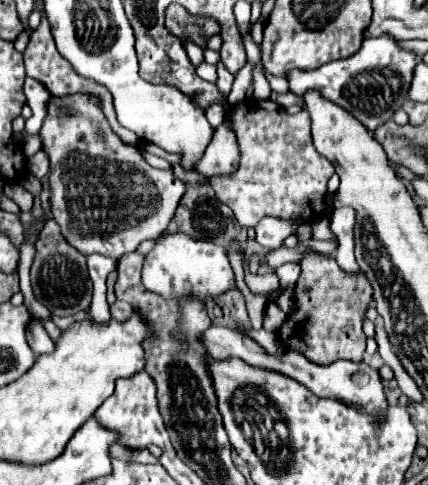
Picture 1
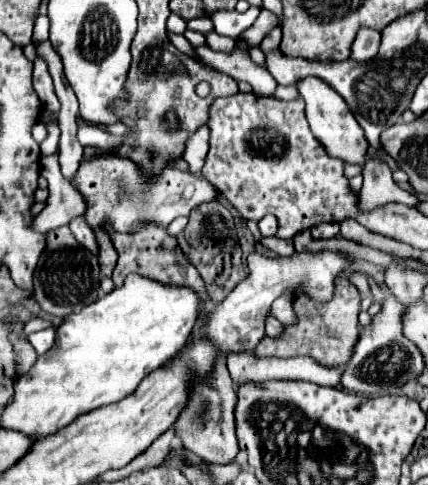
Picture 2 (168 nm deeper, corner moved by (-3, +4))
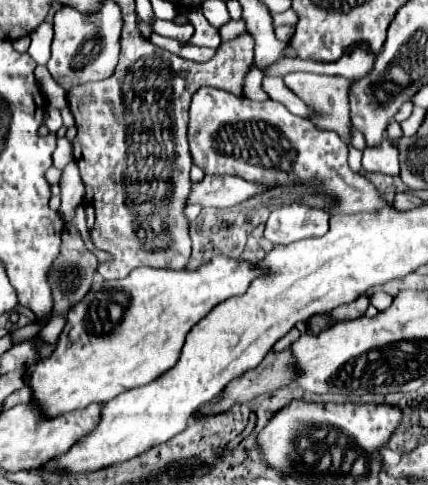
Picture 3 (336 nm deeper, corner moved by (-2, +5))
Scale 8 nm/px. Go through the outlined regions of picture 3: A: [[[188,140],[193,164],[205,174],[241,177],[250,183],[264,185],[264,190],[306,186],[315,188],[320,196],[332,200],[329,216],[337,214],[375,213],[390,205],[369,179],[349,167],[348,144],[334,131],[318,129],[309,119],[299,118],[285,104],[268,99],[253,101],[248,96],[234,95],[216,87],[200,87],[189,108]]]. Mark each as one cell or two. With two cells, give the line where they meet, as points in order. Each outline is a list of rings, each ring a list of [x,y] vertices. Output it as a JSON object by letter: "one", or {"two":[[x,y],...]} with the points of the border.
{"A":"one"}

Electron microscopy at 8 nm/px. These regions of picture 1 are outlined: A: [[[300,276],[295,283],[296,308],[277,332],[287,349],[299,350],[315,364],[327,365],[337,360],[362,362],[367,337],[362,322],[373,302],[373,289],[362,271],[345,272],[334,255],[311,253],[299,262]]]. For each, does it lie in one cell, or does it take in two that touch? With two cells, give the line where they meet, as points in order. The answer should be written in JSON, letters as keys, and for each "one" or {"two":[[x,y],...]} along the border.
{"A":"one"}

